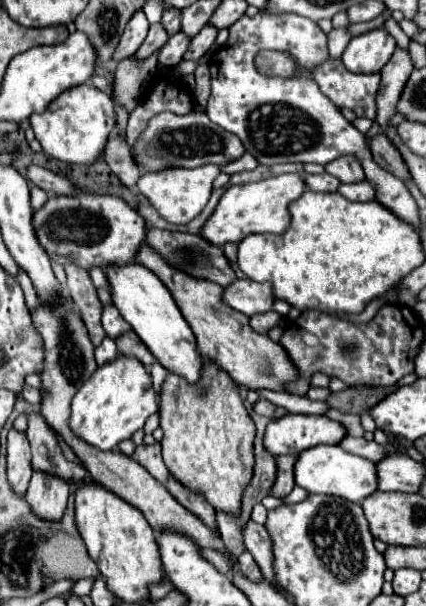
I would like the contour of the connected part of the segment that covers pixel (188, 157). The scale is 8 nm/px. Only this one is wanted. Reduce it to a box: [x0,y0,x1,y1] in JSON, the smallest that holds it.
[132,111,246,171]

